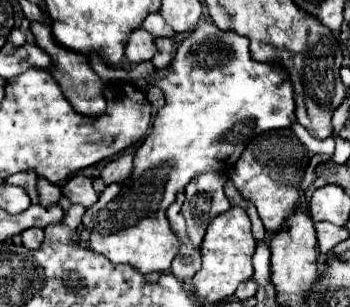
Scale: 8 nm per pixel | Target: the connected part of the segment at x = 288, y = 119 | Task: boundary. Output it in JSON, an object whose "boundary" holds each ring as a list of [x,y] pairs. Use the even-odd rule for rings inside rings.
{"boundary":[[[213,21],[199,23],[189,37],[185,37],[173,61],[167,67],[167,75],[153,79],[155,67],[151,61],[137,63],[129,67],[131,81],[153,81],[165,93],[165,105],[159,109],[151,133],[145,137],[143,145],[135,151],[133,171],[123,183],[107,185],[99,201],[87,209],[83,225],[91,231],[91,249],[105,255],[111,263],[131,265],[139,273],[147,275],[153,271],[167,273],[171,269],[173,257],[179,253],[179,241],[171,231],[165,211],[175,201],[177,193],[183,193],[189,181],[207,171],[229,173],[243,153],[243,147],[259,133],[269,129],[283,129],[295,123],[295,91],[285,67],[279,63],[259,63],[251,57],[249,41],[235,31],[221,31]],[[201,61],[221,61],[219,67],[203,69]]]}

